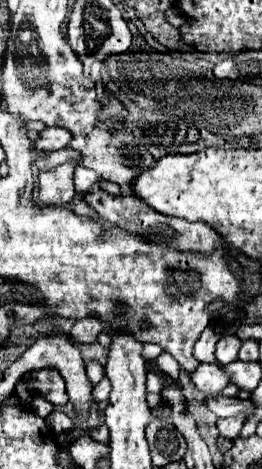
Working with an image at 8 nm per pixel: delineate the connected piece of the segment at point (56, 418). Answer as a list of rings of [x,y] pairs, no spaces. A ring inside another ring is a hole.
[[[54,410],[46,420],[48,420],[48,426],[54,432],[66,432],[66,430],[72,428],[72,420],[64,412],[60,412],[60,410]]]

